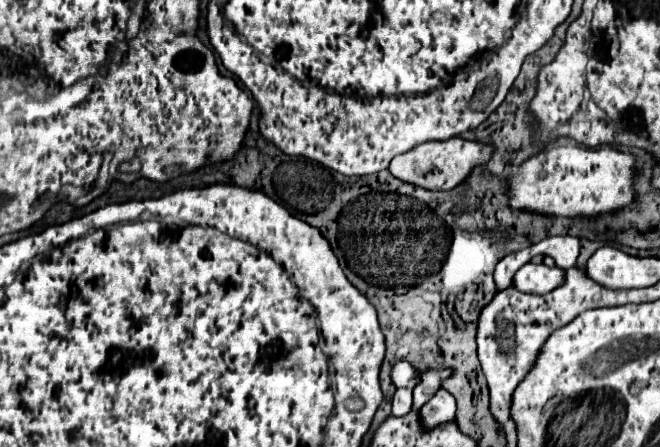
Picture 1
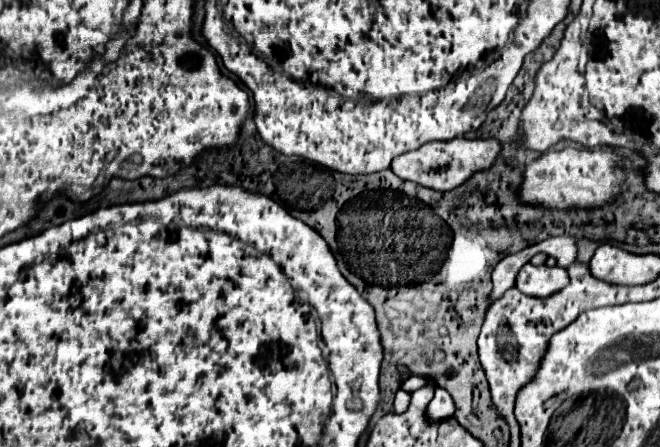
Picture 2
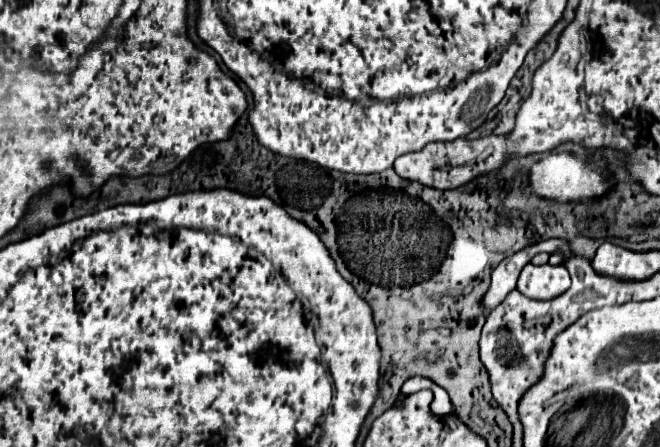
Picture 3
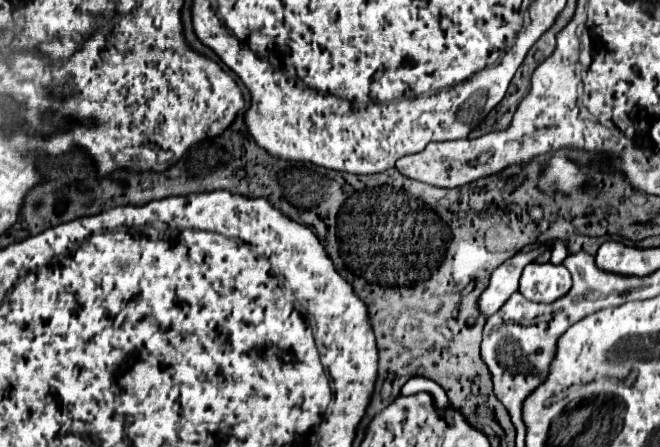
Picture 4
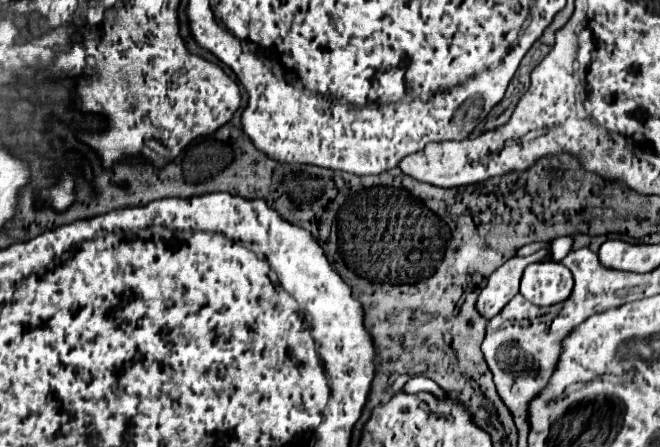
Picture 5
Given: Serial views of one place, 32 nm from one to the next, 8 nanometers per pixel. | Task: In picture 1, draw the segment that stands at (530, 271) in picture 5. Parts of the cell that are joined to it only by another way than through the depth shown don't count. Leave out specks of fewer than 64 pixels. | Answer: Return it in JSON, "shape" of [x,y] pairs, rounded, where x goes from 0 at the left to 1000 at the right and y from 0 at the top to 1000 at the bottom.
{"shape":[[[794,591],[782,617],[779,617],[779,640],[788,649],[788,653],[797,653],[797,658],[830,658],[836,649],[842,649],[845,640],[852,640],[858,626],[858,613],[852,600],[839,595],[839,600],[830,600],[824,591]]]}

